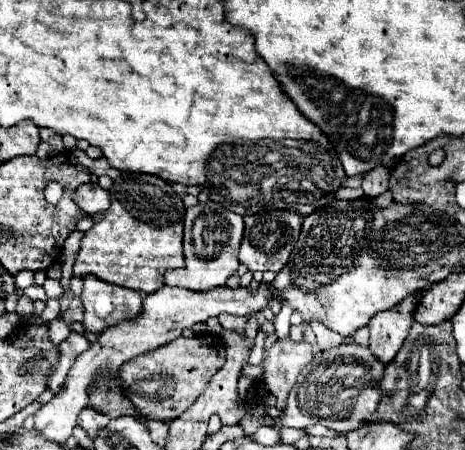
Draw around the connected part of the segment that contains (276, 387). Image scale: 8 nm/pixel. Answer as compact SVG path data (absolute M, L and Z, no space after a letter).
M291 338L277 340L265 354L261 382L267 386L267 394L277 398L277 410L287 404L287 394L297 380L297 374L307 362L311 362L313 350L309 342L293 342Z

